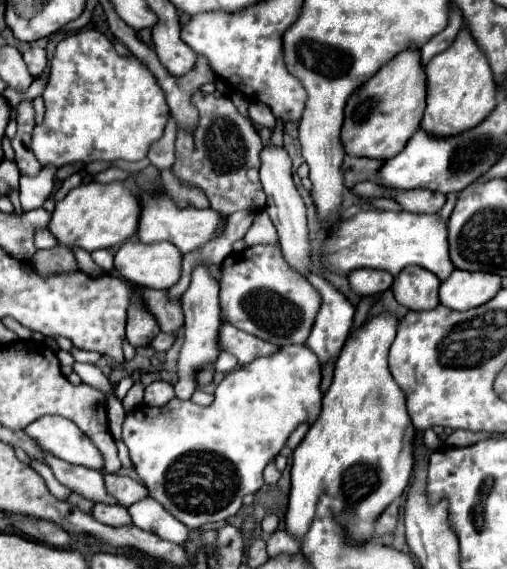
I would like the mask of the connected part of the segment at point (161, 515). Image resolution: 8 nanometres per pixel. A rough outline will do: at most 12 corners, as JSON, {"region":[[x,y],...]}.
{"region":[[156,499],[128,507],[136,527],[184,545],[190,529]]}

